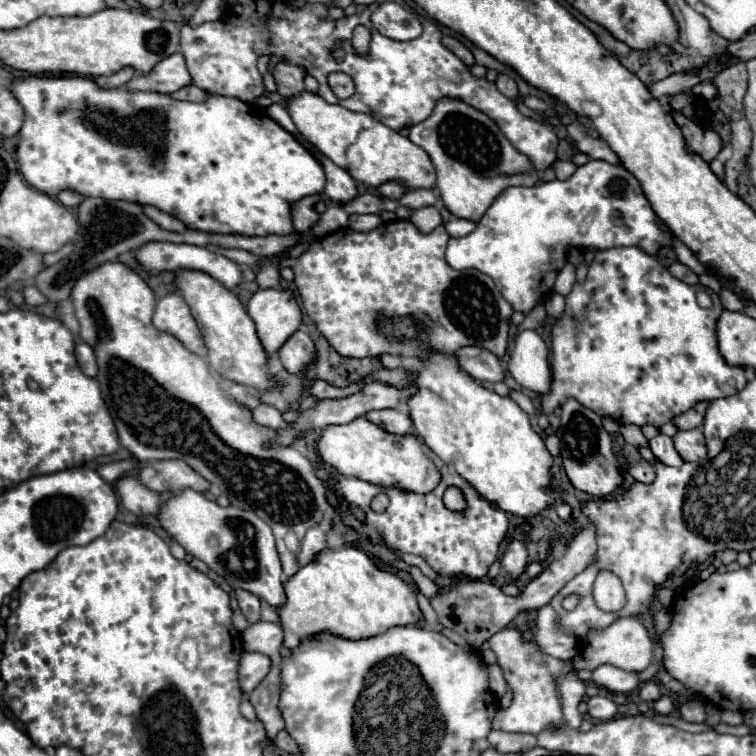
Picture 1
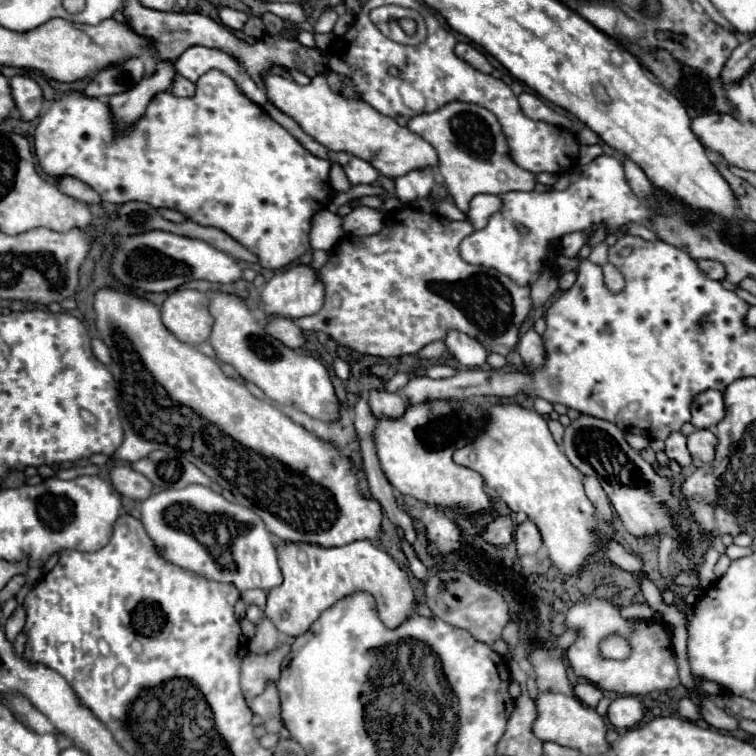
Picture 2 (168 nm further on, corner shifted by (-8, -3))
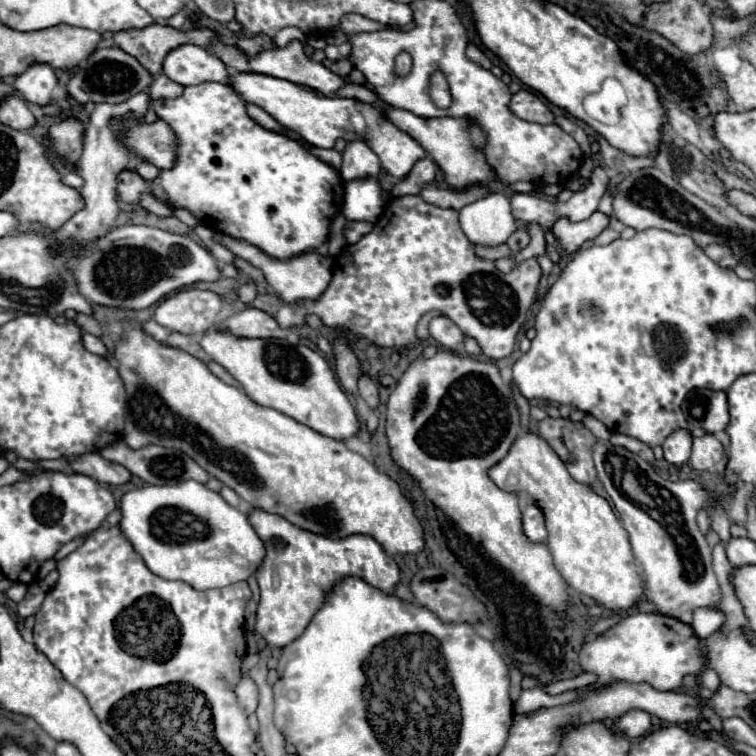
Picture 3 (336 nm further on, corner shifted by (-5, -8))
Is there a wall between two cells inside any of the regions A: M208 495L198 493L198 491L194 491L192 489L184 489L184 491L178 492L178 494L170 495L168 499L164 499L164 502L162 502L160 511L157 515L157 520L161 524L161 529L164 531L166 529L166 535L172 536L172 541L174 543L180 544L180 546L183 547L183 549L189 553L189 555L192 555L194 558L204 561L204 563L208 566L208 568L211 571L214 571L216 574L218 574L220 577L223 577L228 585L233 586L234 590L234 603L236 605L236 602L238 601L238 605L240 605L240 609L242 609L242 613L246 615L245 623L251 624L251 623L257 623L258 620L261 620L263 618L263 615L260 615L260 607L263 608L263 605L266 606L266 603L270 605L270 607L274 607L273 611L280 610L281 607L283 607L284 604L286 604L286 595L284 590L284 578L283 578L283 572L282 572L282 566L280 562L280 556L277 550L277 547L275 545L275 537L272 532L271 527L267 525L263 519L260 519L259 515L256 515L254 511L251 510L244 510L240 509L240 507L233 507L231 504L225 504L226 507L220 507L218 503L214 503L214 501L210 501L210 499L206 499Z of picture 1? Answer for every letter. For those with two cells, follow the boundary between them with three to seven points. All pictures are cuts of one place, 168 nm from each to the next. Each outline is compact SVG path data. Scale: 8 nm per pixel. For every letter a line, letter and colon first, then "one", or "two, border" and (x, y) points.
A: two, border (234, 588), (244, 588), (253, 593), (262, 605)

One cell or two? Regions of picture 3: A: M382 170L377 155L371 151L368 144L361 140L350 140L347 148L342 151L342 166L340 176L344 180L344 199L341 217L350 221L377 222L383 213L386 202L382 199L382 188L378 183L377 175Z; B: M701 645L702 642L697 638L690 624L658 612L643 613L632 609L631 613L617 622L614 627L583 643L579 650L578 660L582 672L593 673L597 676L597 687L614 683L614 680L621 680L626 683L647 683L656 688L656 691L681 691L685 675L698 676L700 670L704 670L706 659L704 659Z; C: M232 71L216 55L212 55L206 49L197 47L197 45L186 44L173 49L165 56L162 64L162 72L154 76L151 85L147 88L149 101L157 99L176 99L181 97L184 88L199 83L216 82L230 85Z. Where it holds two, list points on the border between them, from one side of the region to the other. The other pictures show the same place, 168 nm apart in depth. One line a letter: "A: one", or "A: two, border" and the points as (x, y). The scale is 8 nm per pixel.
A: two, border (376, 178), (368, 176), (366, 178), (348, 180), (345, 183)
B: one
C: two, border (162, 71), (172, 79), (183, 88)

